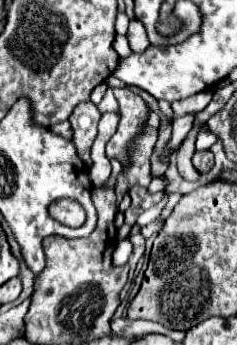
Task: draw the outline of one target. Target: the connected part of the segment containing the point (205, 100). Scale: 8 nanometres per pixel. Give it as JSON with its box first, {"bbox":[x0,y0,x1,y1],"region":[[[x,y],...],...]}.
{"bbox":[171,90,213,120],"region":[[[203,90],[195,96],[189,96],[185,100],[179,100],[179,102],[173,102],[171,108],[173,108],[173,116],[171,120],[179,118],[179,116],[185,116],[185,114],[199,114],[209,102],[211,102],[211,96],[213,92],[211,90]]]}

